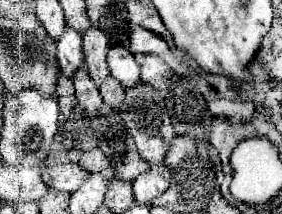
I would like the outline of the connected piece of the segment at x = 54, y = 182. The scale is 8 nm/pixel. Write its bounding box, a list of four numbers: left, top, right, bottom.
[44,163,88,193]

